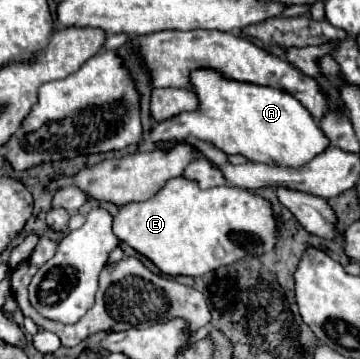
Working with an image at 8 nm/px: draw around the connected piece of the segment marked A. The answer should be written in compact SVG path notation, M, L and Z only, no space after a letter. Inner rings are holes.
M215 69L191 71L189 83L191 91L197 95L199 107L161 121L151 131L149 139L139 145L139 151L153 151L159 141L201 139L227 155L241 153L255 163L297 167L297 163L305 163L305 159L313 159L313 155L319 155L329 147L329 139L311 113L285 91L227 79Z

